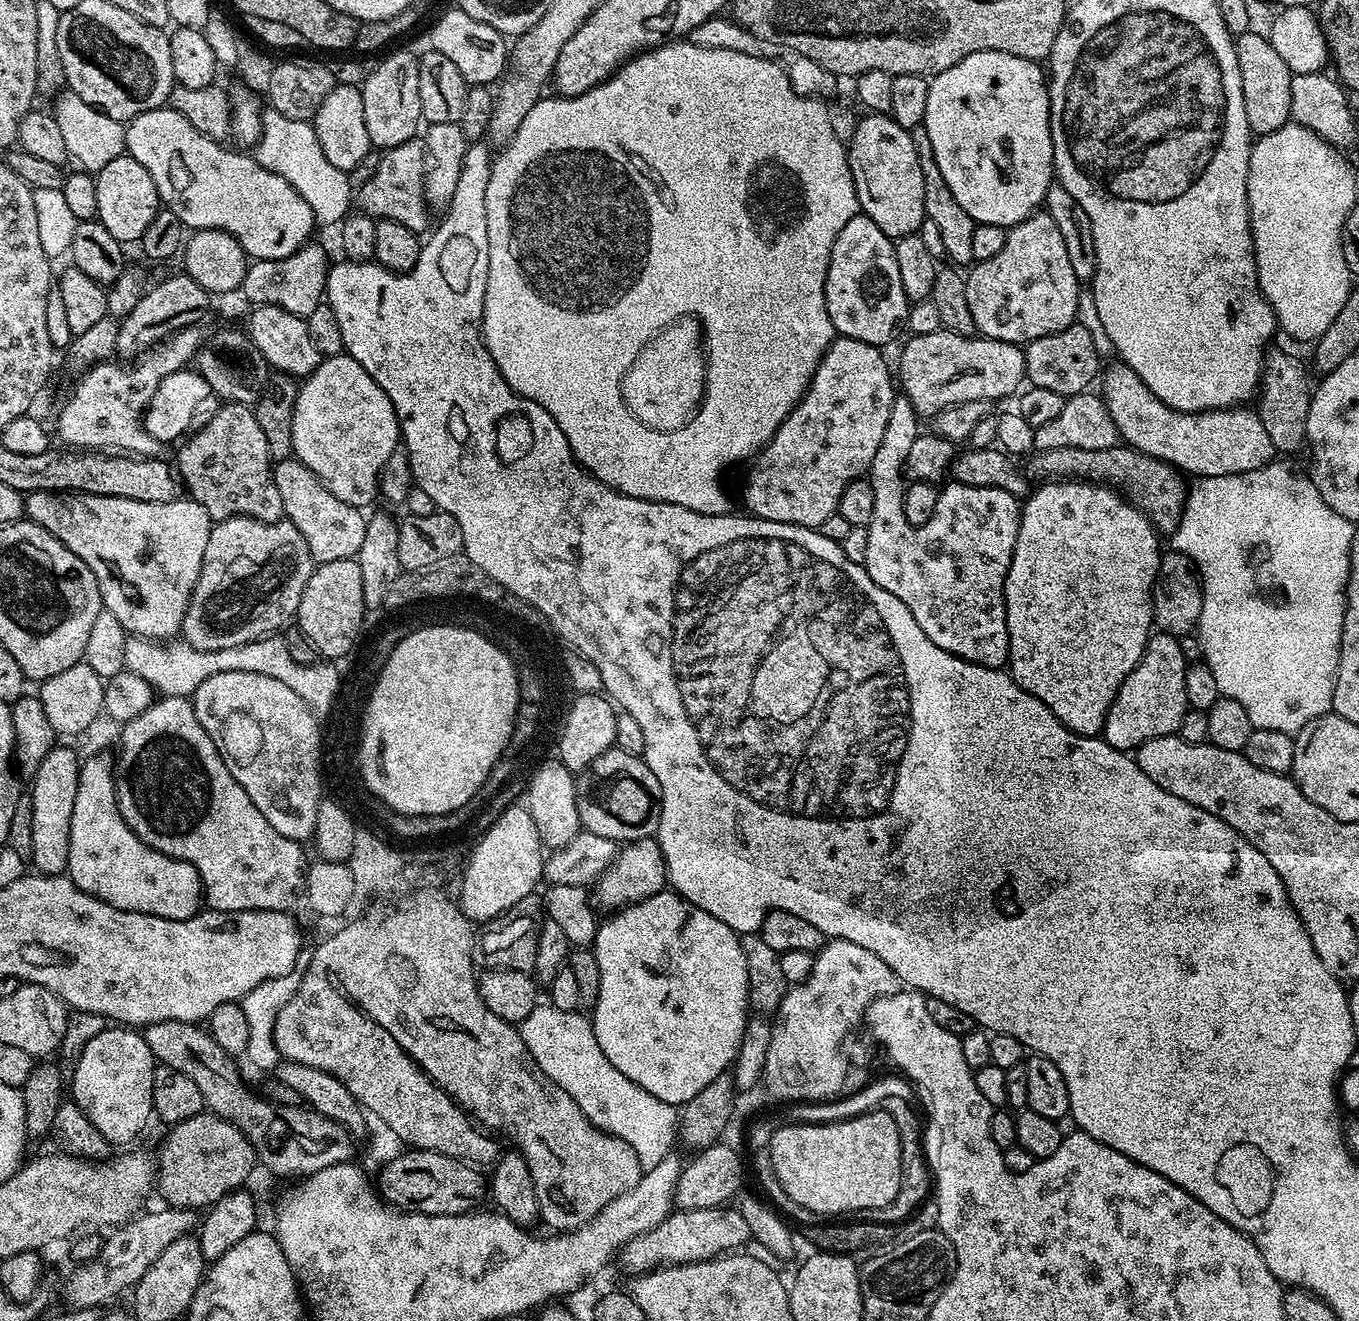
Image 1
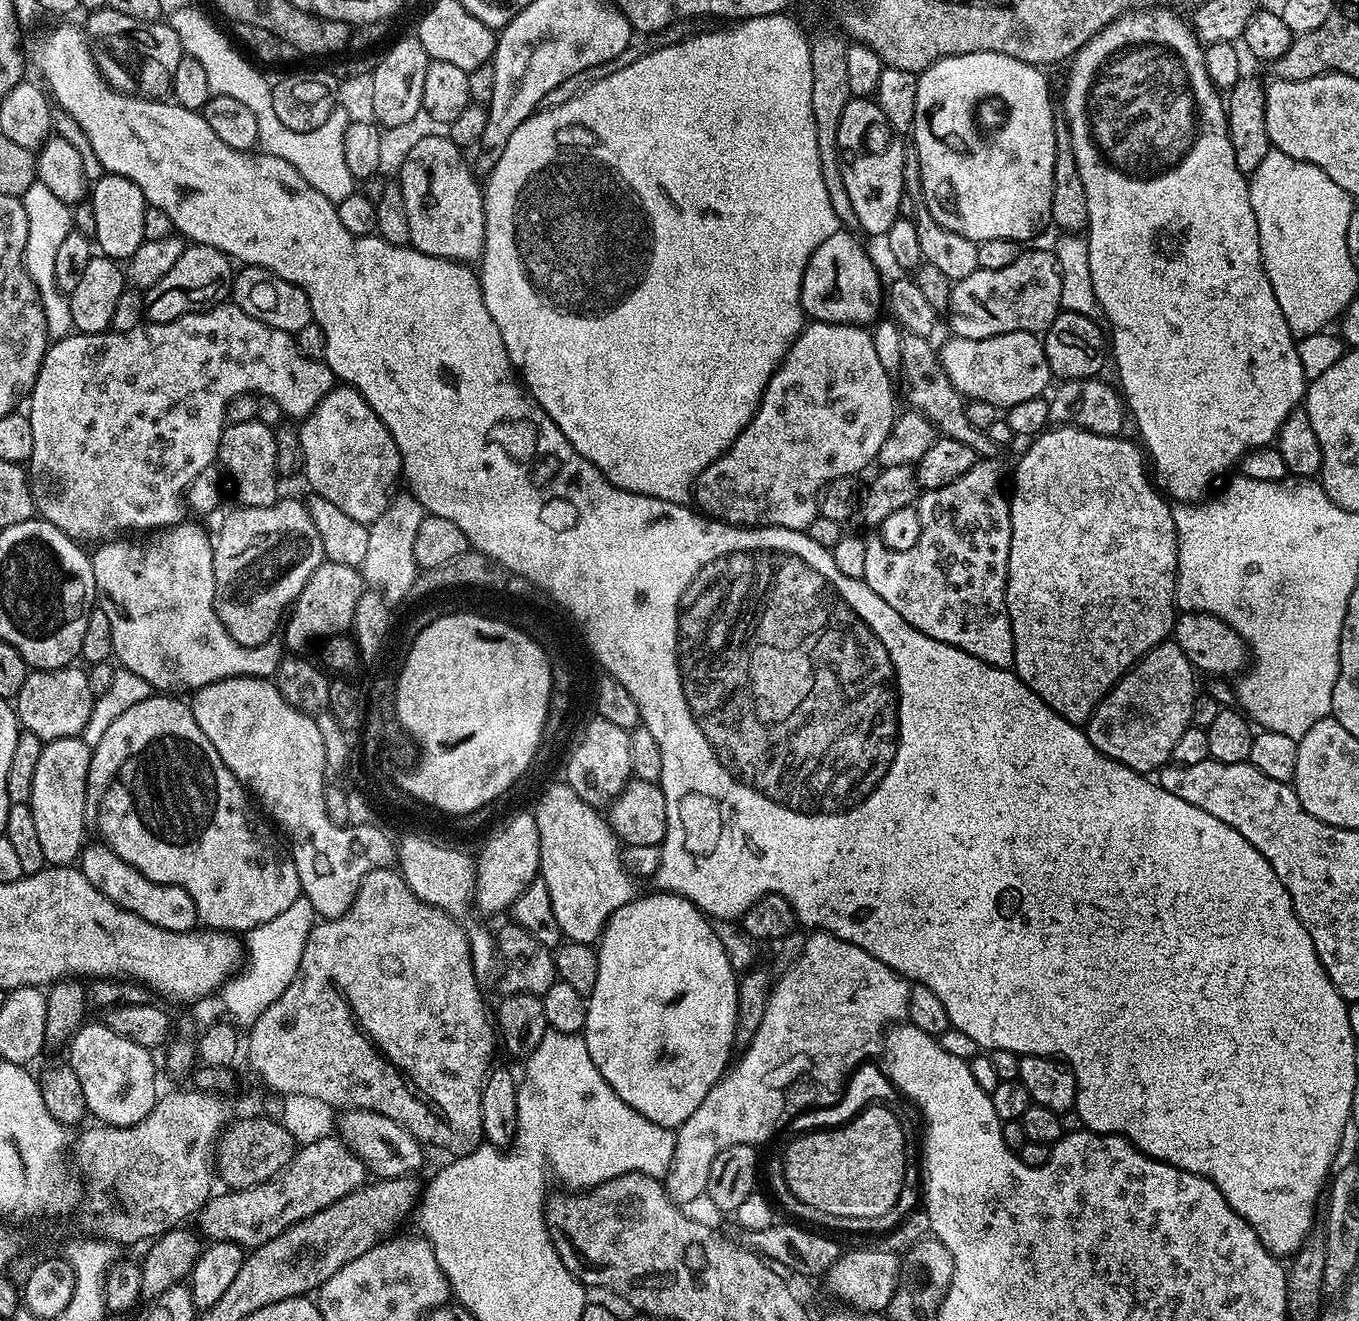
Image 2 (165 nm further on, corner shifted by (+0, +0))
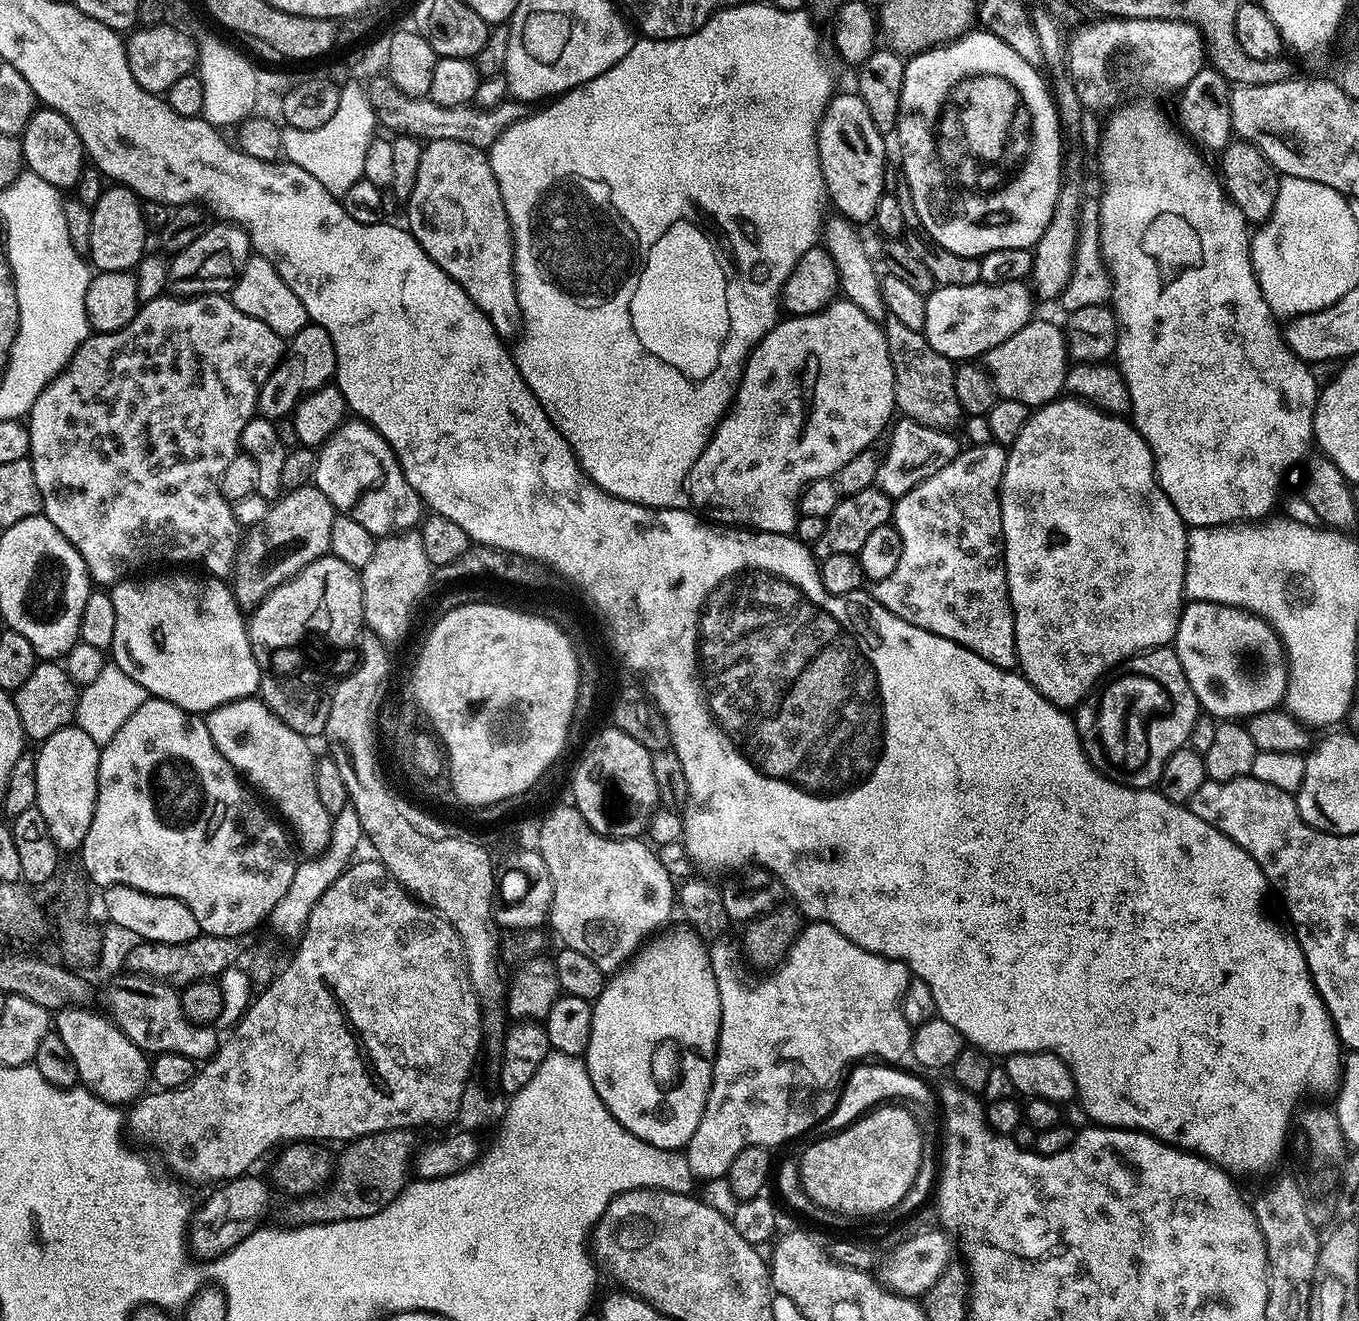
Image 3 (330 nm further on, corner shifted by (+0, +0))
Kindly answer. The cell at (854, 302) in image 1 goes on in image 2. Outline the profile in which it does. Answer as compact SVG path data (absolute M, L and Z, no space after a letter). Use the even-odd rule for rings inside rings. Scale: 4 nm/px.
M848 230L835 232L814 250L802 278L800 301L805 317L813 321L825 320L828 324L868 326L881 315L882 277L868 256L867 247L852 236L855 235Z

